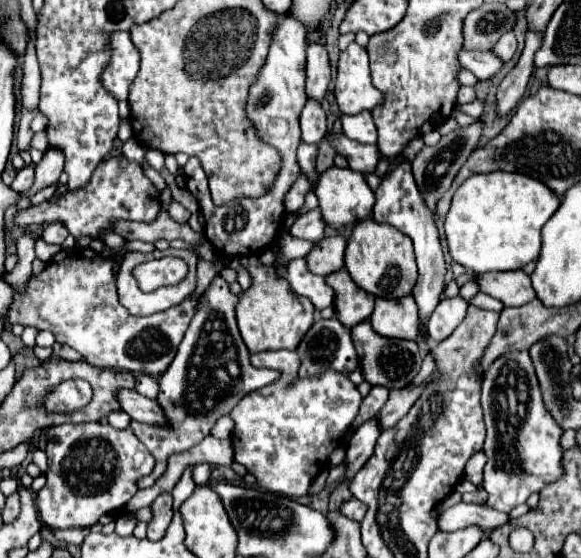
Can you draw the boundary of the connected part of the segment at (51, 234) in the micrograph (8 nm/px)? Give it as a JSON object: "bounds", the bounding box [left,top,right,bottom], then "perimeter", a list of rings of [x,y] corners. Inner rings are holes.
{"bounds":[42,222,68,244],"perimeter":[[[52,222],[52,224],[44,226],[44,230],[42,230],[42,238],[48,244],[62,244],[66,236],[68,236],[68,230],[60,222]]]}

